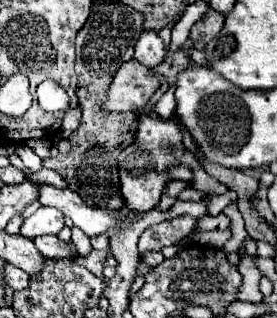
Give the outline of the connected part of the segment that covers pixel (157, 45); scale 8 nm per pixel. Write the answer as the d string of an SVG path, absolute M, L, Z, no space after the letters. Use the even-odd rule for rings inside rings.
M142 32L134 48L134 60L138 60L146 68L154 68L164 60L164 54L164 42L156 32Z

